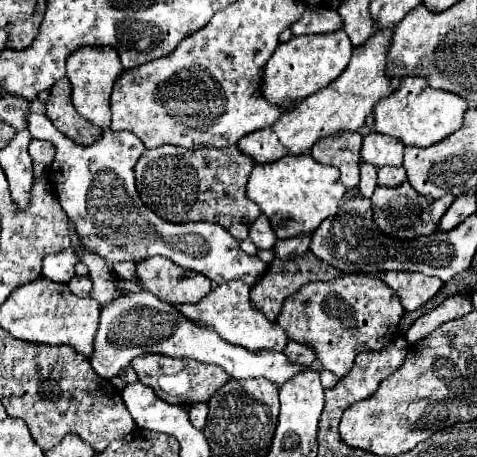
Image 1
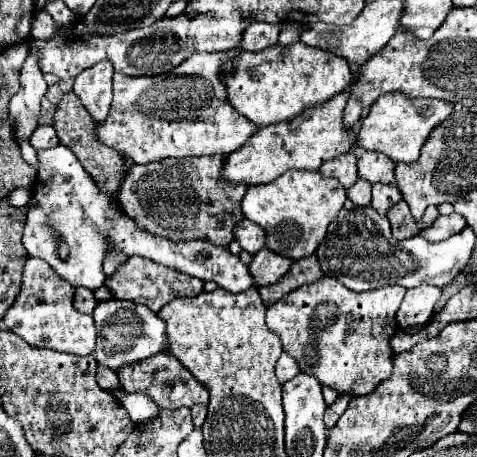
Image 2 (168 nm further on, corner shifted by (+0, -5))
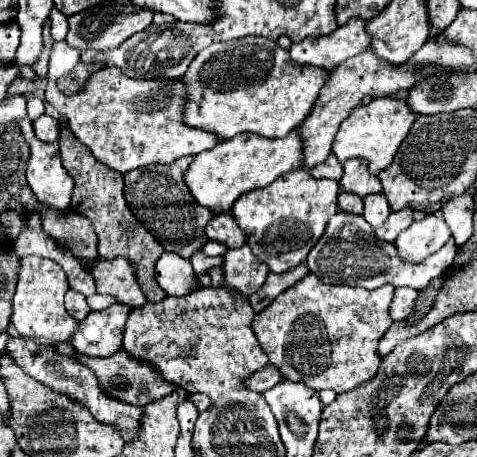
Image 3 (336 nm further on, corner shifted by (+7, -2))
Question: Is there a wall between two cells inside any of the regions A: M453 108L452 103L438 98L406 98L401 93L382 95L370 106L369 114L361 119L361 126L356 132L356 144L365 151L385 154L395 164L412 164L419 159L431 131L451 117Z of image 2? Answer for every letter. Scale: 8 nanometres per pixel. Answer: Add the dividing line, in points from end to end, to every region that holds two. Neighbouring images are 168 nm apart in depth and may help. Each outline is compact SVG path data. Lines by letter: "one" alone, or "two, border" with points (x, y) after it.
A: one

